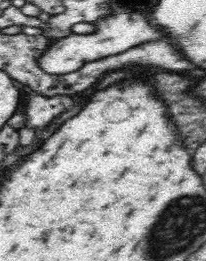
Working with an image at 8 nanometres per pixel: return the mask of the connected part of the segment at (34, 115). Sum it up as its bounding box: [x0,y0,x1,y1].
[26,96,73,130]

